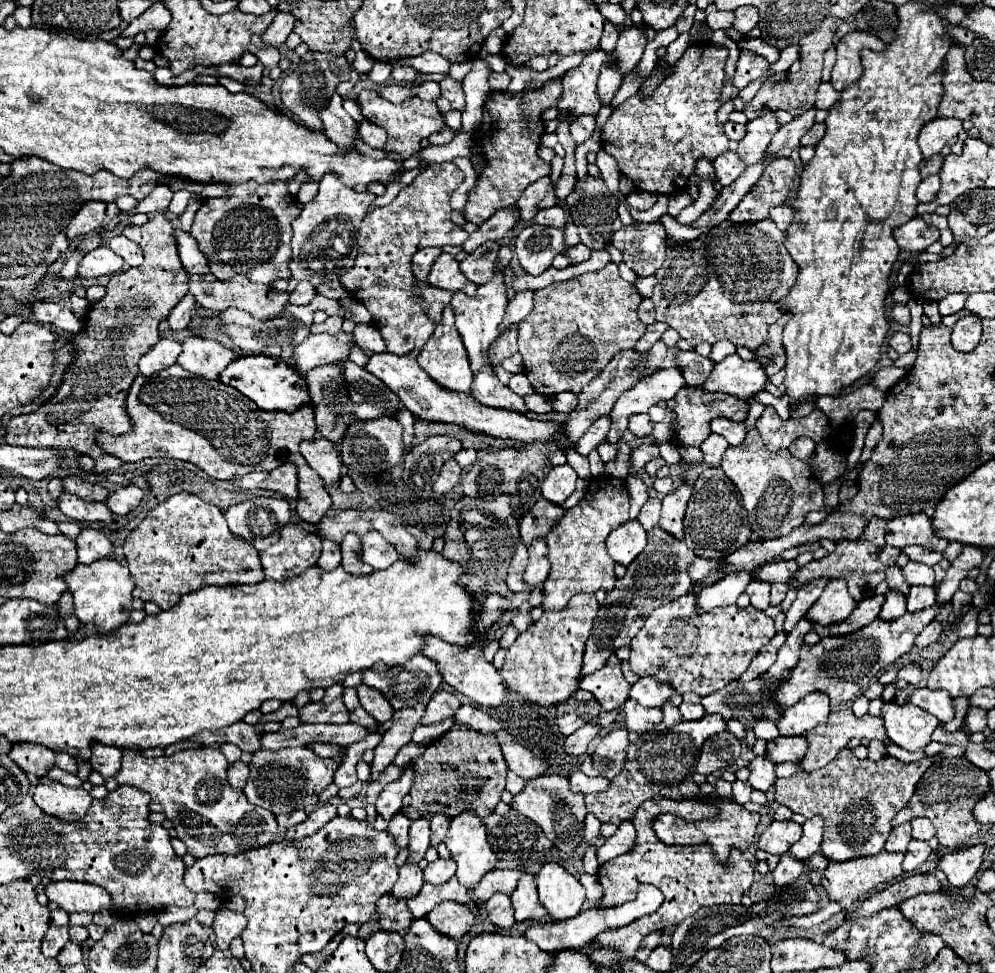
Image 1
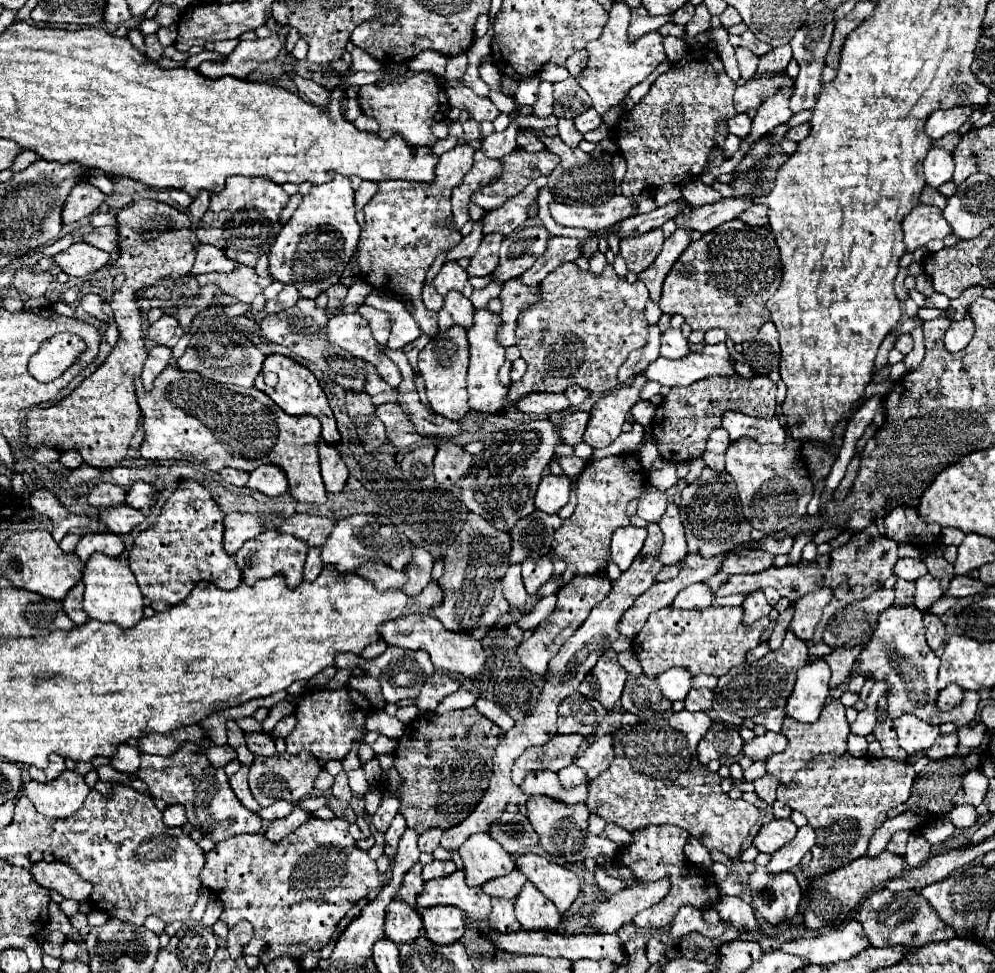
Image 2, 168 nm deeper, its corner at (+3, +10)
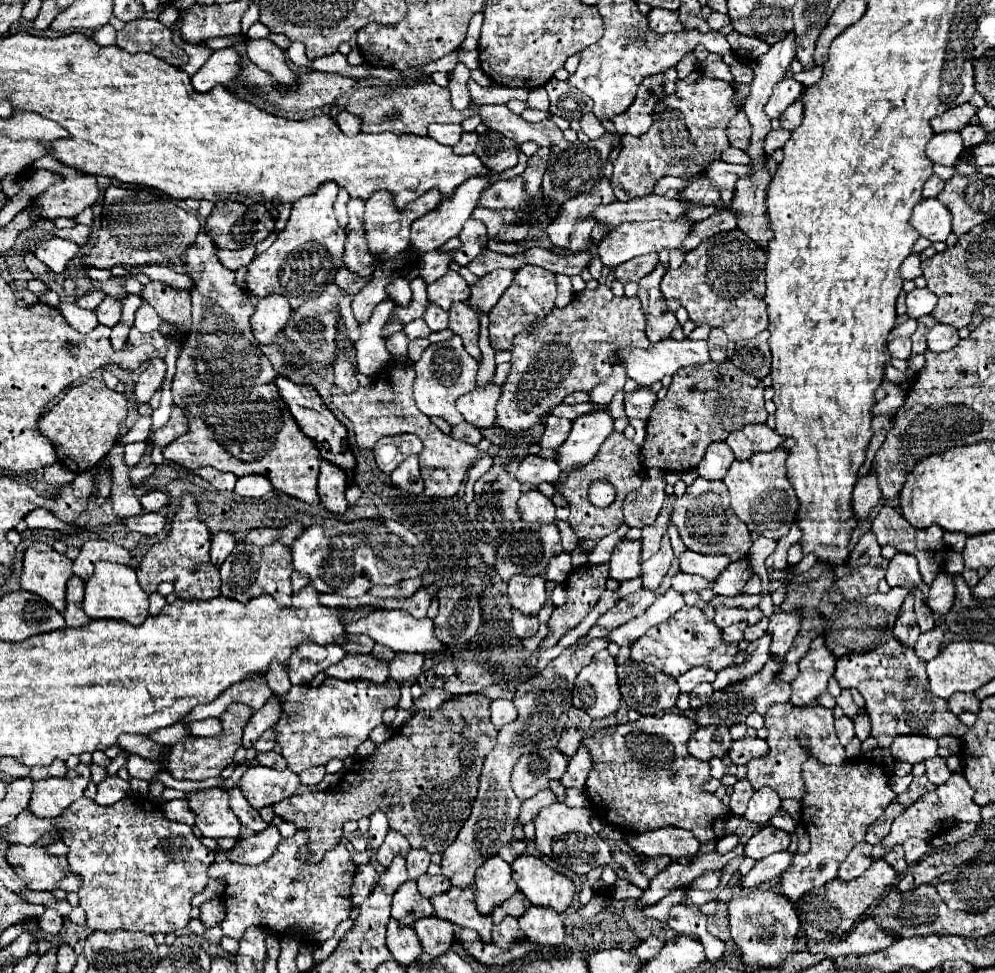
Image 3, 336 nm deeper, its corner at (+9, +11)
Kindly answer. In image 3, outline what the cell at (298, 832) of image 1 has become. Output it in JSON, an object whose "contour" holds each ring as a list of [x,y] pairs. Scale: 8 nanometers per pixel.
{"contour":[[[268,826],[266,832],[258,832],[246,840],[238,840],[238,844],[226,852],[228,860],[238,862],[238,864],[262,864],[266,858],[270,858],[274,854],[274,850],[278,848],[278,842],[282,840],[280,832],[276,826]]]}

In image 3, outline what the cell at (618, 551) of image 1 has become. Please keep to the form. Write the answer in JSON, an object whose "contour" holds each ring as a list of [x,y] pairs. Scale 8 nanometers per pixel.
{"contour":[[[620,540],[612,552],[612,558],[610,558],[610,578],[624,582],[624,580],[632,580],[632,578],[642,576],[640,552],[642,552],[640,542]]]}

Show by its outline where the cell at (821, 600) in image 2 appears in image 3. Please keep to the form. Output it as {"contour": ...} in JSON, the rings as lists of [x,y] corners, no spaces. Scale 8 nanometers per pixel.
{"contour":[[[776,612],[770,618],[766,632],[772,636],[770,658],[784,660],[786,652],[792,646],[794,636],[798,634],[798,612]]]}

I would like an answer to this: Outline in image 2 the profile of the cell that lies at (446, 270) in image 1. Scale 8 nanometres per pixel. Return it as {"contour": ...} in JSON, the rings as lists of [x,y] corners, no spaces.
{"contour":[[[446,261],[442,265],[442,269],[438,271],[438,275],[434,277],[432,285],[436,287],[436,291],[440,295],[448,293],[450,289],[456,289],[460,291],[464,297],[470,297],[474,287],[470,285],[470,279],[468,279],[468,273],[456,263],[456,261]]]}

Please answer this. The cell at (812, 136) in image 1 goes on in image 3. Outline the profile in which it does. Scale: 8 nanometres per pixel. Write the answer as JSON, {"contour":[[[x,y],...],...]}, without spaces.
{"contour":[[[780,128],[780,130],[772,130],[772,132],[766,136],[766,140],[764,140],[764,152],[770,156],[774,150],[782,148],[788,138],[790,138],[790,132],[786,132],[786,130],[782,130],[782,128]]]}

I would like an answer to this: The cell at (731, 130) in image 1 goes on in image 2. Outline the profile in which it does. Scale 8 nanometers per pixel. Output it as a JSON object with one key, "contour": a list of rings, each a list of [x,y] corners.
{"contour":[[[736,113],[732,119],[728,119],[728,129],[732,135],[738,135],[738,137],[746,137],[748,135],[748,129],[750,129],[750,117],[746,113]]]}

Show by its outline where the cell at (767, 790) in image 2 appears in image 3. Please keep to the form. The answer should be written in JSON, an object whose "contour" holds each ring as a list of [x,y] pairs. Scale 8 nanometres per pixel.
{"contour":[[[762,788],[762,792],[754,792],[748,802],[748,810],[744,818],[754,824],[766,824],[780,808],[780,798],[772,788]]]}

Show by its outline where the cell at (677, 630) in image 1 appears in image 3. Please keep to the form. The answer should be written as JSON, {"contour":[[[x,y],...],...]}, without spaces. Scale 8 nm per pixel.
{"contour":[[[684,606],[678,614],[670,616],[670,620],[650,628],[630,648],[636,662],[654,664],[658,670],[668,672],[670,676],[680,676],[694,666],[706,666],[714,672],[720,672],[722,668],[732,666],[738,652],[738,644],[726,644],[718,626],[696,606]]]}

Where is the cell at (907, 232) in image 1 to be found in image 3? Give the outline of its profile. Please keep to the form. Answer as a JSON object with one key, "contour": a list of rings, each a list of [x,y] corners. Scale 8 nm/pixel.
{"contour":[[[924,200],[914,208],[912,226],[932,242],[946,242],[952,232],[952,214],[940,200]]]}

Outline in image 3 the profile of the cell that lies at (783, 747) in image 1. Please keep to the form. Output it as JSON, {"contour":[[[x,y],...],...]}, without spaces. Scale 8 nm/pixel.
{"contour":[[[742,738],[742,740],[734,740],[734,744],[730,746],[730,760],[734,764],[748,764],[752,758],[760,758],[766,756],[768,752],[768,744],[766,740],[760,738]]]}

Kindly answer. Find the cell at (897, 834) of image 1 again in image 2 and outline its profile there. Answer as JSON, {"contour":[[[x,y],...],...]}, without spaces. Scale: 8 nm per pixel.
{"contour":[[[896,831],[896,833],[892,835],[892,839],[888,841],[886,849],[888,849],[888,851],[892,851],[892,853],[896,853],[896,855],[904,855],[904,849],[906,849],[908,835],[910,835],[908,831]]]}

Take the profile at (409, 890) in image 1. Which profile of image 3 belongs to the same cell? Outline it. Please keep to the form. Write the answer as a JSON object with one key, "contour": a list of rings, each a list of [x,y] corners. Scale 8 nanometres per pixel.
{"contour":[[[408,880],[394,894],[392,918],[404,926],[412,926],[416,920],[426,918],[426,916],[434,916],[434,906],[432,902],[422,900],[422,896],[418,896],[416,882]]]}

